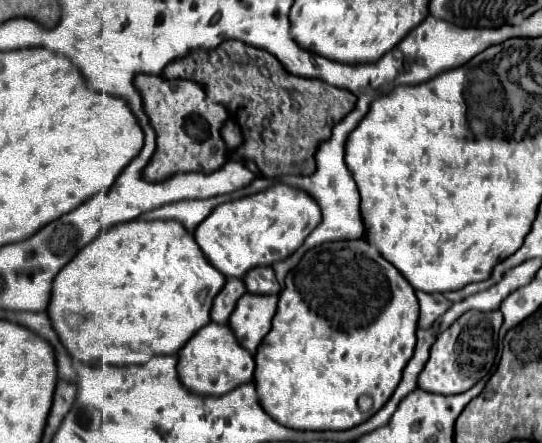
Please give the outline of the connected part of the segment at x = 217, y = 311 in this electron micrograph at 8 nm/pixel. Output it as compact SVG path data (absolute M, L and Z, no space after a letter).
M227 279L223 289L217 293L213 307L211 307L211 321L227 323L237 299L245 293L245 285L241 279Z

